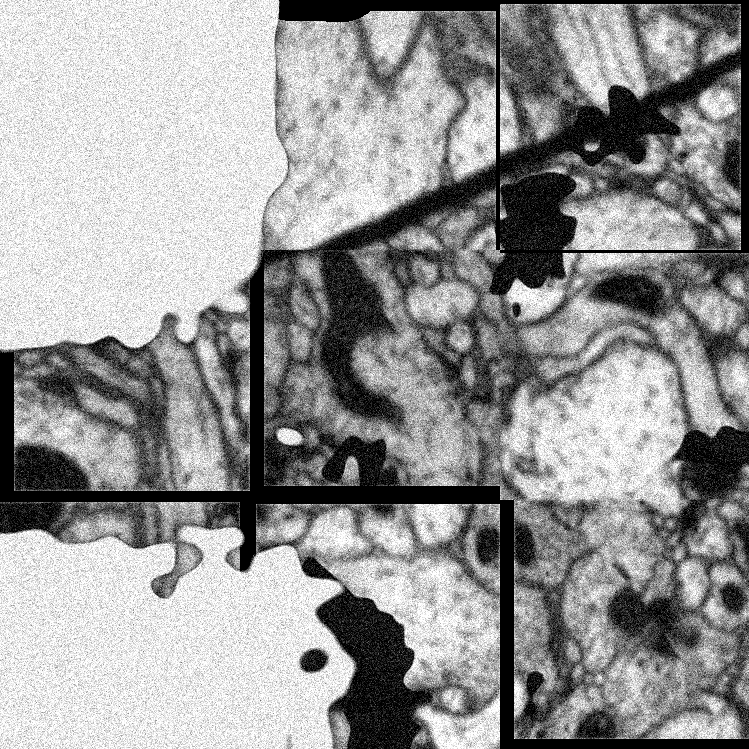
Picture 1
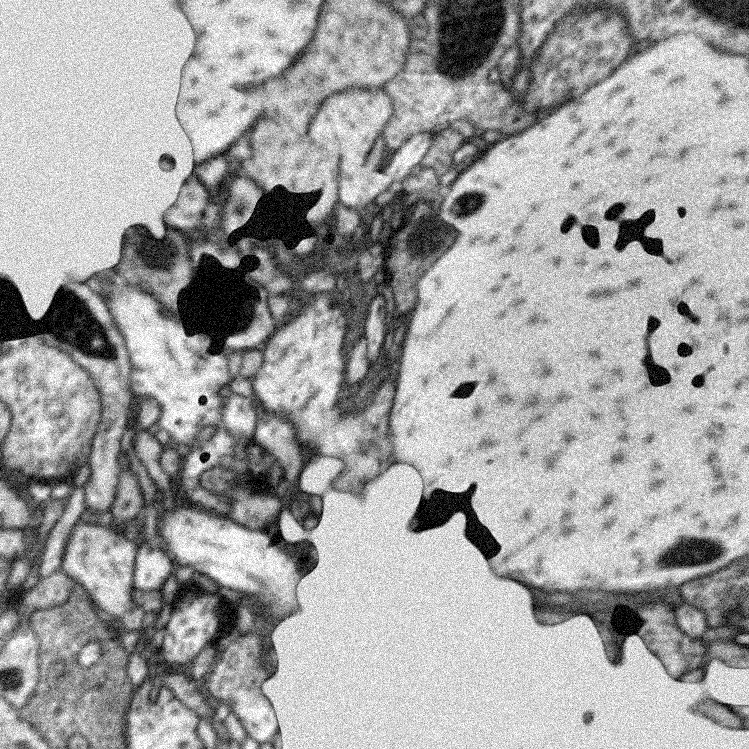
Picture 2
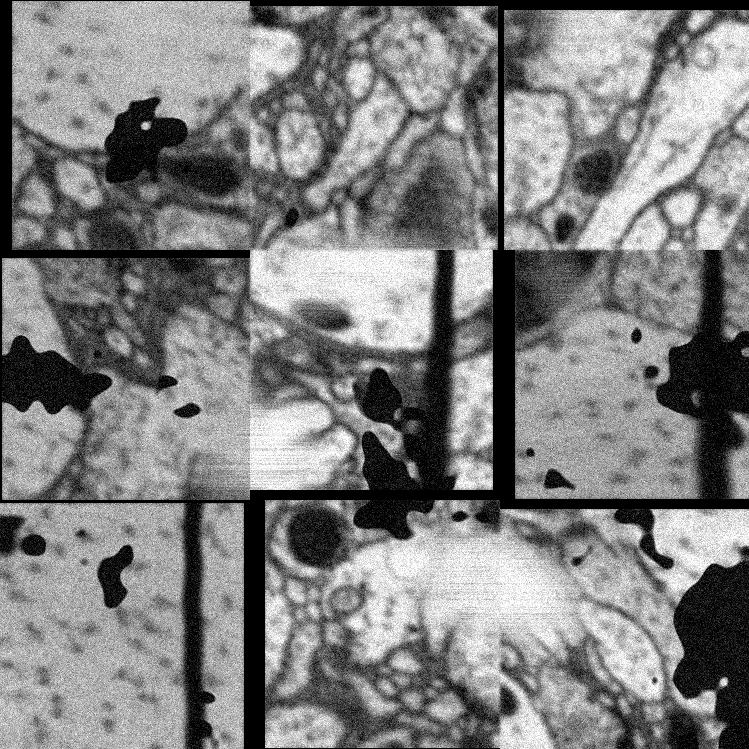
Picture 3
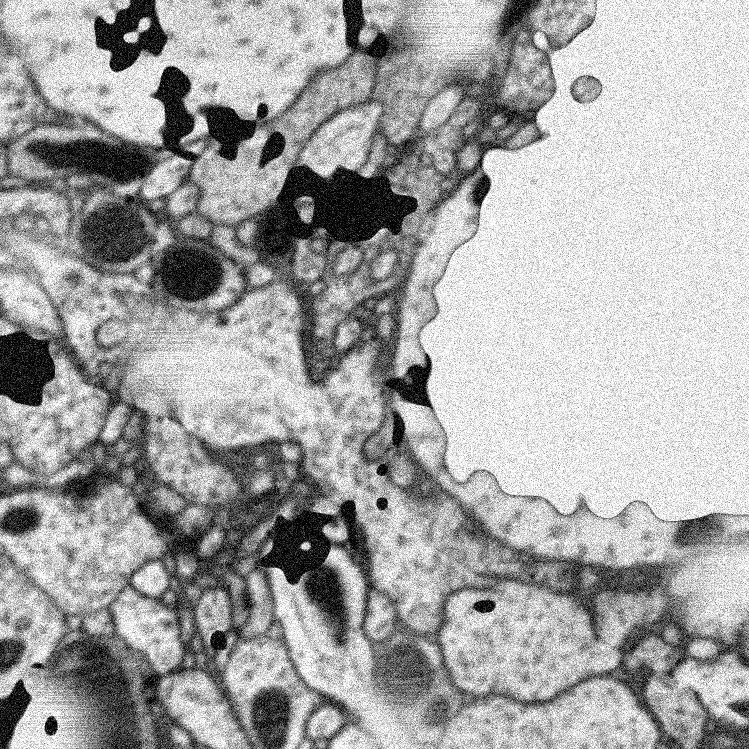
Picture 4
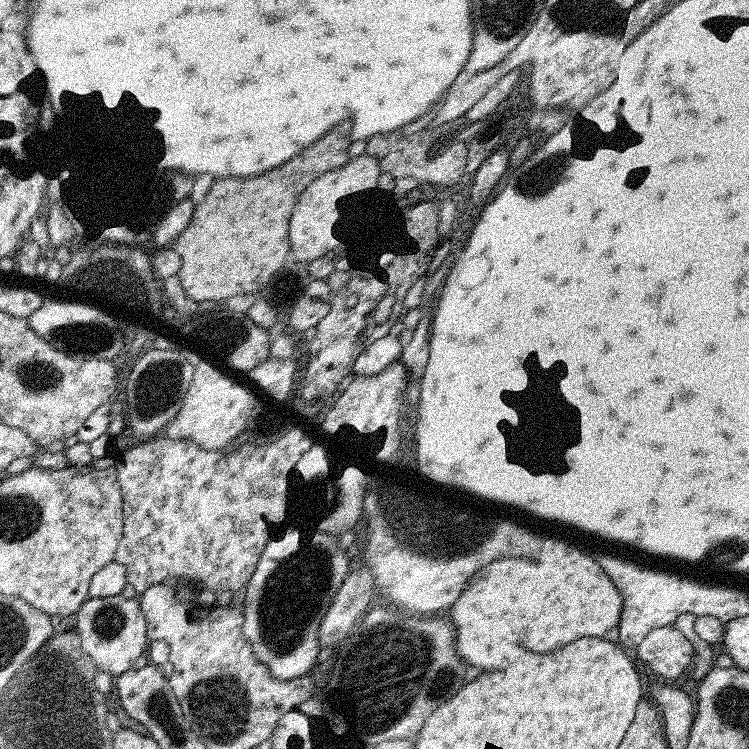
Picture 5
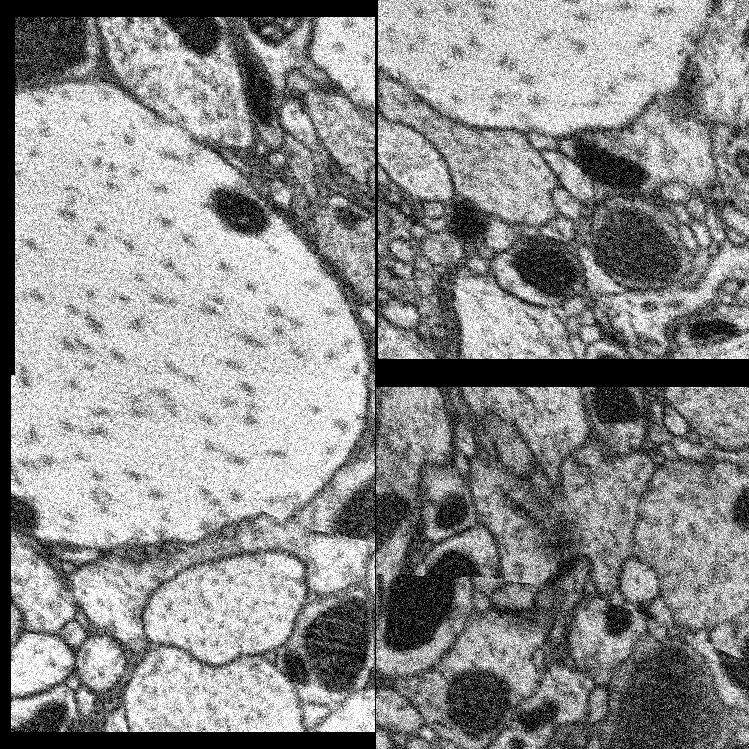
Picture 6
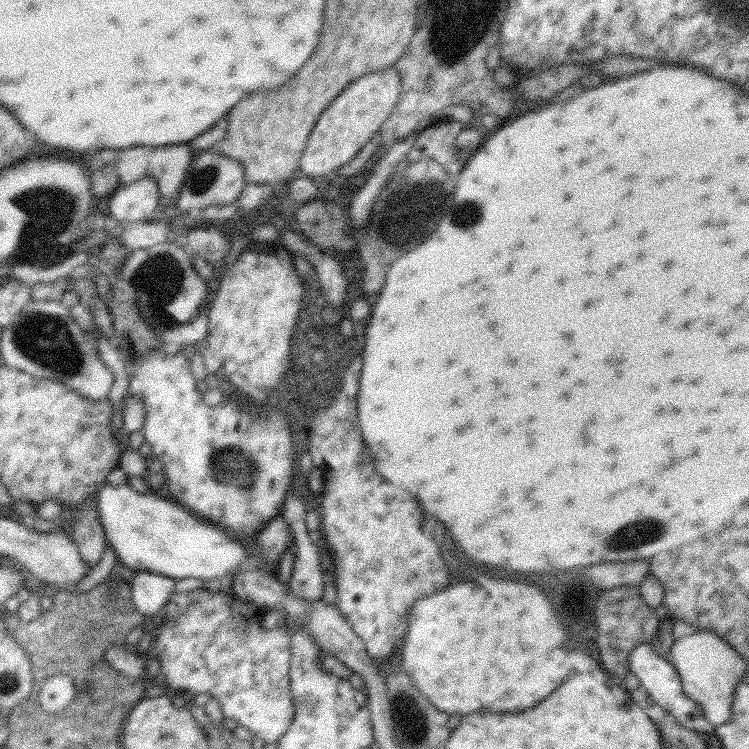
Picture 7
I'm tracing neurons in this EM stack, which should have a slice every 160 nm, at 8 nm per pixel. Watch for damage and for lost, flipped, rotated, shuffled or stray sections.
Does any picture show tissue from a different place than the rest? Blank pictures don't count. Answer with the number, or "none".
1

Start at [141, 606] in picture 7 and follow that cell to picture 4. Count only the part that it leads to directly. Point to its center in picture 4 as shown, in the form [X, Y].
[152, 581]

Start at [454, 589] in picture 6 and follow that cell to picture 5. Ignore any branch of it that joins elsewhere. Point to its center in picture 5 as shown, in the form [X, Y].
[286, 593]

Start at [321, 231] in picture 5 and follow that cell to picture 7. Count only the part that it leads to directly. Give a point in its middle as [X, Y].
[355, 118]

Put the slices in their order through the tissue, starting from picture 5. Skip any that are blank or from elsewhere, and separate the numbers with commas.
5, 6, 4, 3, 2, 7

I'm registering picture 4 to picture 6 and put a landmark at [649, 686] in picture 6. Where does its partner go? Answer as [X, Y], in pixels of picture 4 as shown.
[109, 679]

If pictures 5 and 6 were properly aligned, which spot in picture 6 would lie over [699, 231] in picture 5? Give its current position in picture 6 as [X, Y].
[28, 263]

